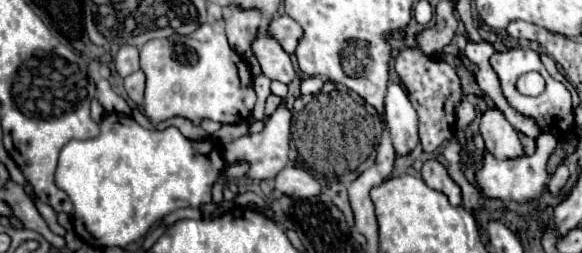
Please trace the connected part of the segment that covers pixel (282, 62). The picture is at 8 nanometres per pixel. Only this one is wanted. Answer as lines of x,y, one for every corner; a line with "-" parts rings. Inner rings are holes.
268,25
258,29
256,39
252,41
252,51
262,67
262,73
268,79
278,79
286,85
294,79
296,71
292,67
292,59
282,49
282,45
268,33

